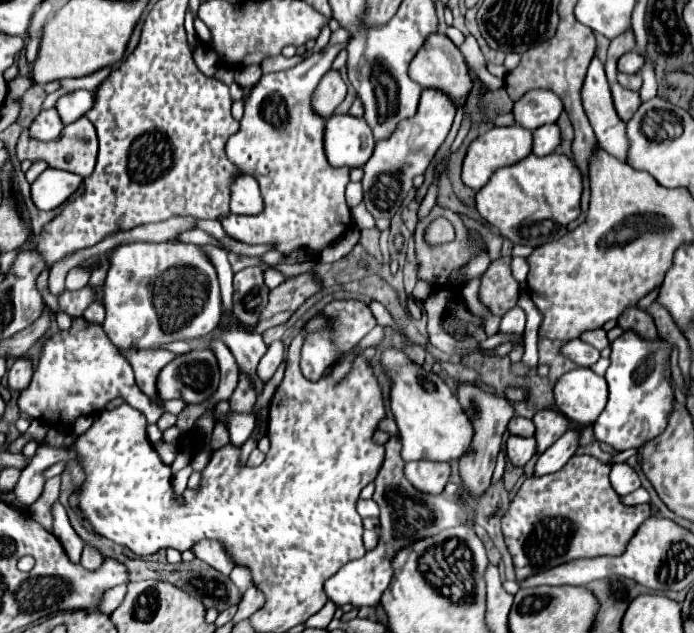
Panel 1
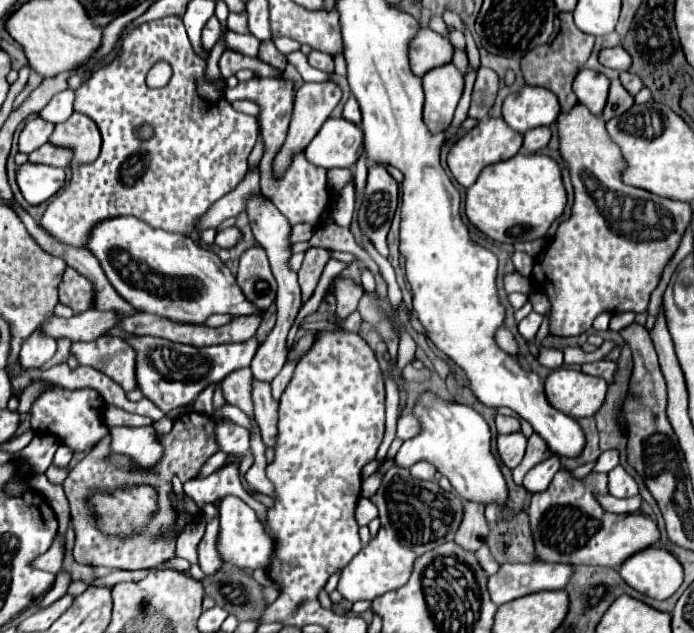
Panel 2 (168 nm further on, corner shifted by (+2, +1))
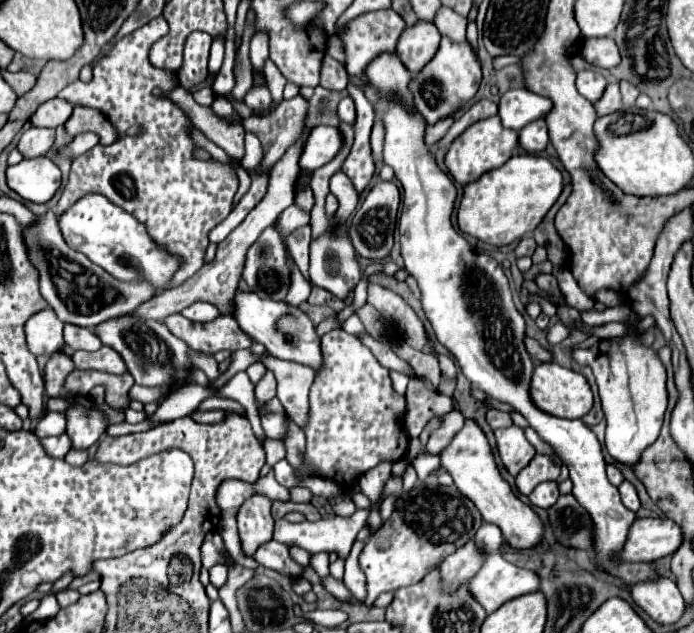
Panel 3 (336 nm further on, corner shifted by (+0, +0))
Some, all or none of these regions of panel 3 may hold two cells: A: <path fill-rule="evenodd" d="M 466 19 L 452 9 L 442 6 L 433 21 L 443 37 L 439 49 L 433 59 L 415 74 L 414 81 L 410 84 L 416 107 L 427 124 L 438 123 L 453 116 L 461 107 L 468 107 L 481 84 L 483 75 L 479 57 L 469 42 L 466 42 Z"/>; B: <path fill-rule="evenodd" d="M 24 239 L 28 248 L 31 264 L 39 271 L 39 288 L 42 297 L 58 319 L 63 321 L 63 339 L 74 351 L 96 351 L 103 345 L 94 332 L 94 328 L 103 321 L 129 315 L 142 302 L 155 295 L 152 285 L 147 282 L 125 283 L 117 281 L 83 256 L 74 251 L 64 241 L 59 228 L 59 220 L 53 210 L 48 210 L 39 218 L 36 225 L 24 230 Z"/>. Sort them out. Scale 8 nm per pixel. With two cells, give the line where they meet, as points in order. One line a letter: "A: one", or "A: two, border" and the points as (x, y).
A: two, border (443, 38), (446, 36), (453, 42), (465, 41)
B: two, border (64, 323), (79, 326), (93, 329)

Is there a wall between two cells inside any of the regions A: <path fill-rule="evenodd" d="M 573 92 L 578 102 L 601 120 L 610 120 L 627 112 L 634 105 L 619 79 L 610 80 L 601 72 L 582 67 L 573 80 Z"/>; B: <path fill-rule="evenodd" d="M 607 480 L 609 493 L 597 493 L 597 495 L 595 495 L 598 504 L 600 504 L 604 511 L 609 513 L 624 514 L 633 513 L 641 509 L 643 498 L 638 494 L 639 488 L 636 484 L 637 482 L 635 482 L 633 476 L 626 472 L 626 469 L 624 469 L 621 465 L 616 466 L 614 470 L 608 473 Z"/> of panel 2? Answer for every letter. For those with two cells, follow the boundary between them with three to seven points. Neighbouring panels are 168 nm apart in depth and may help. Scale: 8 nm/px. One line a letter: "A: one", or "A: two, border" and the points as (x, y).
A: two, border (611, 80), (608, 86), (606, 101), (600, 113), (601, 116)
B: two, border (609, 493), (617, 497), (638, 495)

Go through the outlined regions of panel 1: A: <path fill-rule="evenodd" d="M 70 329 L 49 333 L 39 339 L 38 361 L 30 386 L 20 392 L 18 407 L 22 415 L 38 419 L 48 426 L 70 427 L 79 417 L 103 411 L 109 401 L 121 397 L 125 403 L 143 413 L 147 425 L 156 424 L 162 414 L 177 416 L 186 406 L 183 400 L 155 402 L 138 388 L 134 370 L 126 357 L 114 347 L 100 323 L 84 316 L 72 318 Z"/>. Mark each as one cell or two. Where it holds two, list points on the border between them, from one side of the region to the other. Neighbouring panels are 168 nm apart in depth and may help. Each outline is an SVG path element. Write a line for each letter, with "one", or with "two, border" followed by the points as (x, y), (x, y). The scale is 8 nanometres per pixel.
A: one

